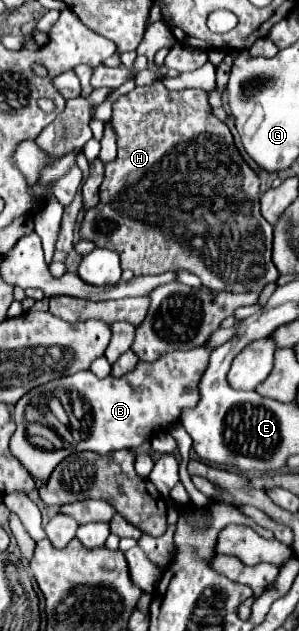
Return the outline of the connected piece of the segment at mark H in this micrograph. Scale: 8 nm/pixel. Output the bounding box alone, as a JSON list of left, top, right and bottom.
[81,81,279,293]

